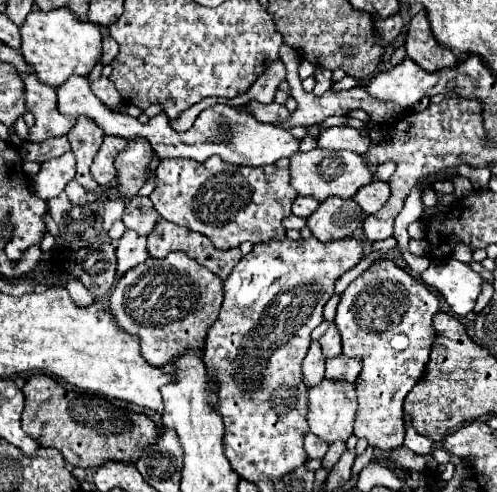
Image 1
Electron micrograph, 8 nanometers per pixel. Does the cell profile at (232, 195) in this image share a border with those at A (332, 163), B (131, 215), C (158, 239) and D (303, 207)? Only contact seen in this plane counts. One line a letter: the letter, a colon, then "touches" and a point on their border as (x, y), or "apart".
A: touches (291, 182)
B: touches (153, 207)
C: touches (198, 233)
D: touches (292, 203)

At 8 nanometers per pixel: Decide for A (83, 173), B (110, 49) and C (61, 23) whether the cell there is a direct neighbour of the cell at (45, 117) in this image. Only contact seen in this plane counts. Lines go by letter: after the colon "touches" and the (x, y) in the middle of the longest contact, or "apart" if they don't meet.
A: touches (72, 128)
B: apart
C: touches (45, 83)

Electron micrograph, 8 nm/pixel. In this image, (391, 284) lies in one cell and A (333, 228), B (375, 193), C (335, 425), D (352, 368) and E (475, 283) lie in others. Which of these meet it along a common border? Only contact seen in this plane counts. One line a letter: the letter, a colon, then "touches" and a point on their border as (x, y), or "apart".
A: apart
B: apart
C: touches (356, 408)
D: touches (361, 363)
E: touches (428, 286)

